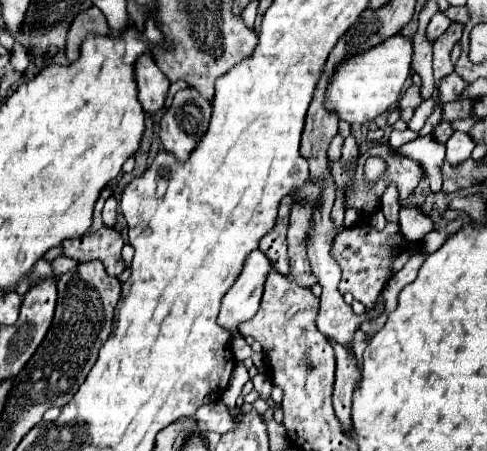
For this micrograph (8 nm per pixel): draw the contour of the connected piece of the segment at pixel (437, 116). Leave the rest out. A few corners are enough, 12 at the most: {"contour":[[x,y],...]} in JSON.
{"contour":[[439,87],[431,99],[433,113],[427,117],[419,135],[427,135],[443,121],[443,103],[439,103]]}

